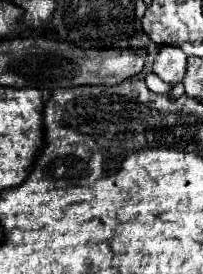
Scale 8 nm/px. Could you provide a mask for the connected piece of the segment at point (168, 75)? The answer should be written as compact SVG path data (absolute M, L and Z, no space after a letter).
M162 46L154 60L154 74L172 86L182 82L186 74L186 54L174 50L174 46Z

